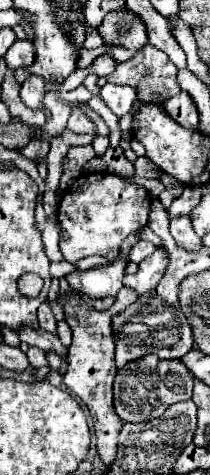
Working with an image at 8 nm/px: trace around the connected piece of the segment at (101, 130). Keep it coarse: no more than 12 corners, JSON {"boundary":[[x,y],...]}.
{"boundary":[[71,103],[71,107],[82,106],[84,112],[94,120],[98,128],[97,134],[108,136],[108,126],[87,103]]}

